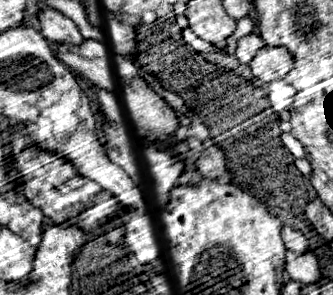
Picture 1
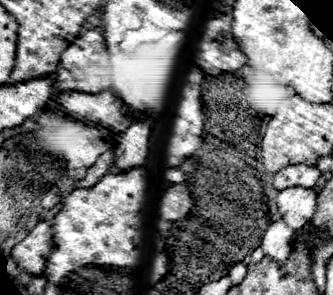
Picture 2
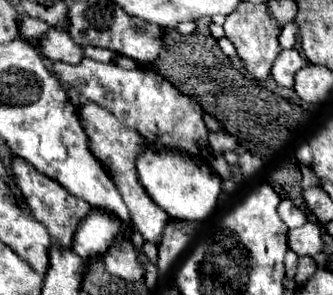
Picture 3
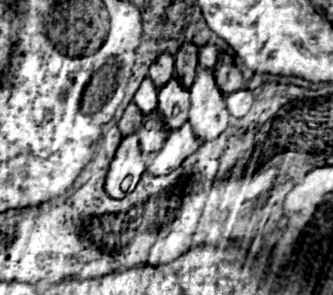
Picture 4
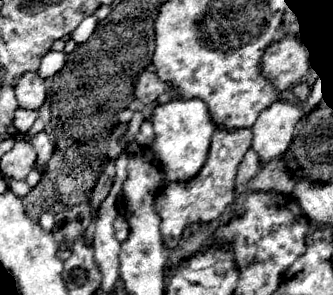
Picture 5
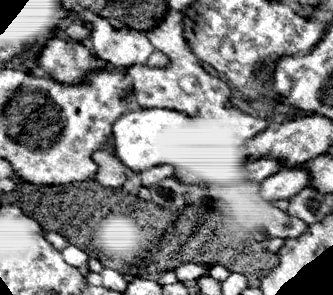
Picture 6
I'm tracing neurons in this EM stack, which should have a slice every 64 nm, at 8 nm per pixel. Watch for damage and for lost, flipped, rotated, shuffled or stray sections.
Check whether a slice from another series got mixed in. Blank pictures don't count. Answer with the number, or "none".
4

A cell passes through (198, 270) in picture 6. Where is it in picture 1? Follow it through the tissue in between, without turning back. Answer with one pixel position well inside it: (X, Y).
(191, 39)

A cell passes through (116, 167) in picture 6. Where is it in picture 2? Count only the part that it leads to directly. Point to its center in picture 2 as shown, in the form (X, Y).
(174, 206)

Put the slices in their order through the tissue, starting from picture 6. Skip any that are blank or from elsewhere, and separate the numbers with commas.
6, 5, 1, 3, 2

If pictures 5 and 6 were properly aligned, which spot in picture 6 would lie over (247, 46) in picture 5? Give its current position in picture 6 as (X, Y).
(50, 92)

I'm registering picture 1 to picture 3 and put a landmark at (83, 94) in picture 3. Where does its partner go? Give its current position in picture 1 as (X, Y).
(94, 81)

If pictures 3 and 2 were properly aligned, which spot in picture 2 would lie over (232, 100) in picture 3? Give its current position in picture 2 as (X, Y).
(227, 159)

